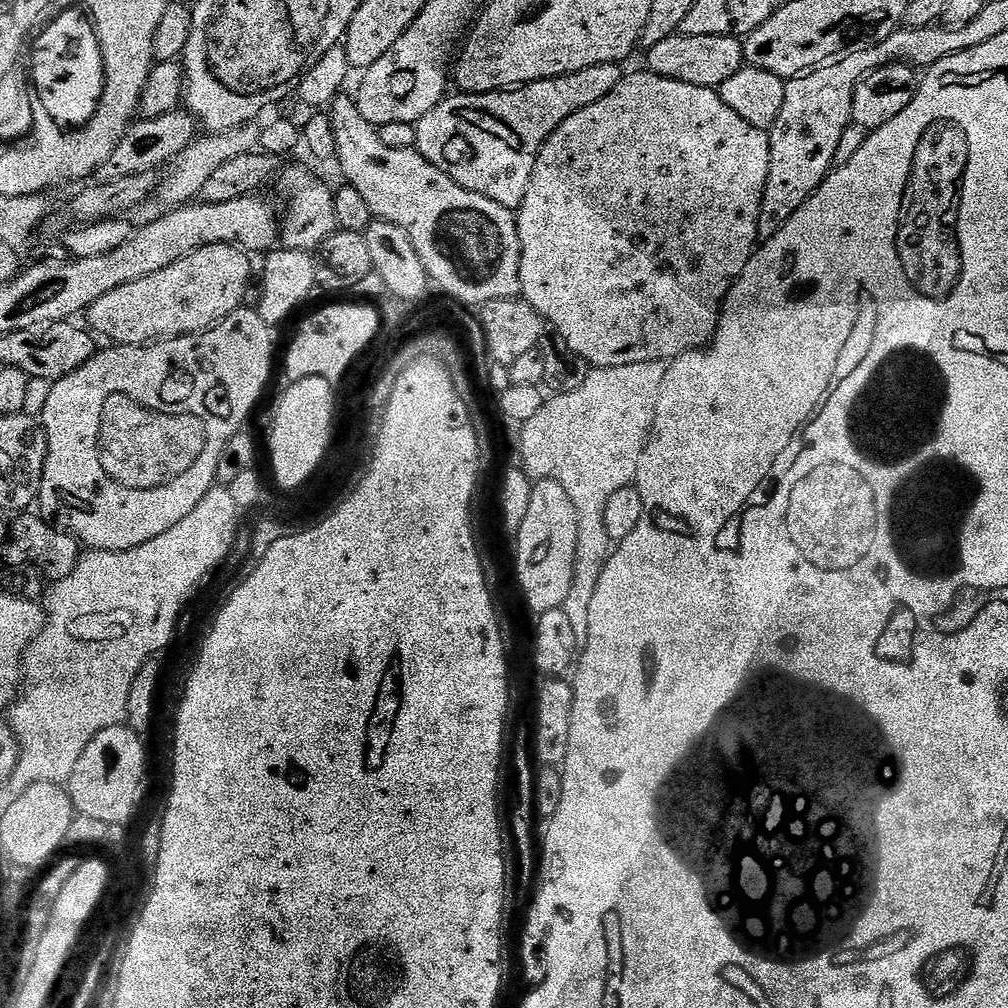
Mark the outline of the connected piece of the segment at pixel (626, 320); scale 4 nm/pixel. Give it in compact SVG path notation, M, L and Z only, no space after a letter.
M641 70L625 75L624 79L594 106L570 114L554 134L540 147L536 155L534 174L522 198L516 229L520 235L520 291L523 299L536 311L589 365L597 368L630 366L634 362L651 360L671 361L684 352L703 349L711 345L716 326L720 323L722 305L736 279L744 273L758 247L758 222L762 194L770 174L770 136L758 126L750 126L746 118L734 114L722 102L715 88L690 86L670 78L656 76Z

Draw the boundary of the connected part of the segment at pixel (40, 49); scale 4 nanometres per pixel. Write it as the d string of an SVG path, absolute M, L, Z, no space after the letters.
M80 8L68 9L58 18L49 21L33 39L32 70L30 80L34 94L41 111L54 118L56 124L63 128L83 127L96 113L97 106L101 102L104 89L104 59L102 58L101 44L97 37L96 27L91 17Z

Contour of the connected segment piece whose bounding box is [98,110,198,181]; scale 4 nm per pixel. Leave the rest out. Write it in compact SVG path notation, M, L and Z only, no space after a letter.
M187 110L162 114L162 118L137 119L122 138L122 142L118 142L114 154L110 154L110 158L106 158L106 162L100 167L99 179L105 181L130 178L147 172L155 173L156 168L163 169L172 163L175 156L182 154L186 146L190 146L192 141L197 139L196 128L198 129L198 121Z

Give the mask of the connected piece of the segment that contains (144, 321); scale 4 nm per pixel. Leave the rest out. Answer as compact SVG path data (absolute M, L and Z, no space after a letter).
M234 244L202 246L202 250L194 250L194 254L174 262L174 266L166 266L166 270L158 270L158 274L149 274L147 278L138 278L138 282L110 290L110 294L102 294L102 298L86 310L87 327L97 337L105 336L108 342L116 346L147 346L213 329L245 303L248 279L252 276L252 264L248 260L251 260L249 253Z

